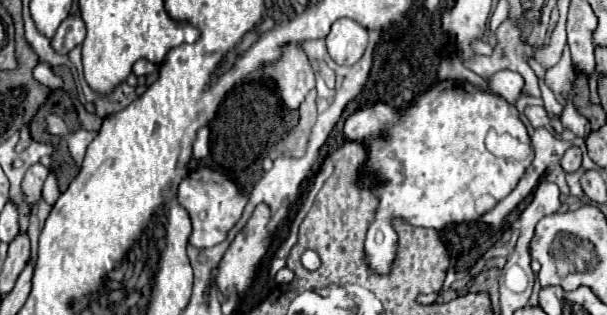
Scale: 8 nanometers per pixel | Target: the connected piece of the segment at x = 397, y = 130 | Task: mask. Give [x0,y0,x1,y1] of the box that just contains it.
[343,80,533,274]

